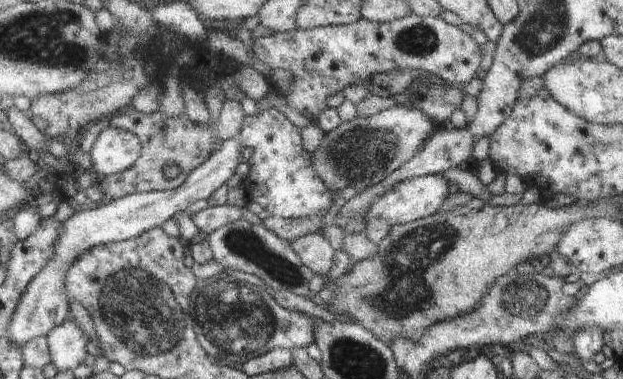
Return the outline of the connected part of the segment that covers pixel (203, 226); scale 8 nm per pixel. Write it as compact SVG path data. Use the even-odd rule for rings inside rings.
M228 203L221 206L207 206L194 215L190 215L189 212L187 215L193 220L197 229L206 236L225 225L236 223L242 217L249 216L245 211L240 211L239 207Z

